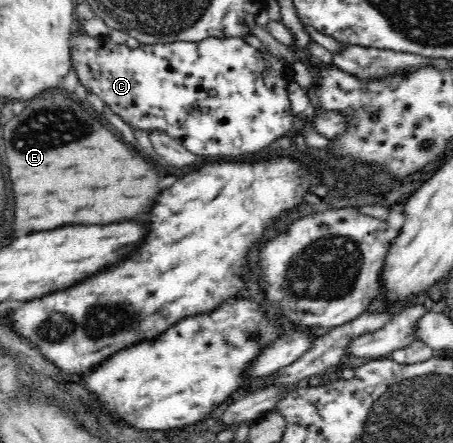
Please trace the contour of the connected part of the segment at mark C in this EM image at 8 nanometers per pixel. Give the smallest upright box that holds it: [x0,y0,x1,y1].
[73,33,294,159]

